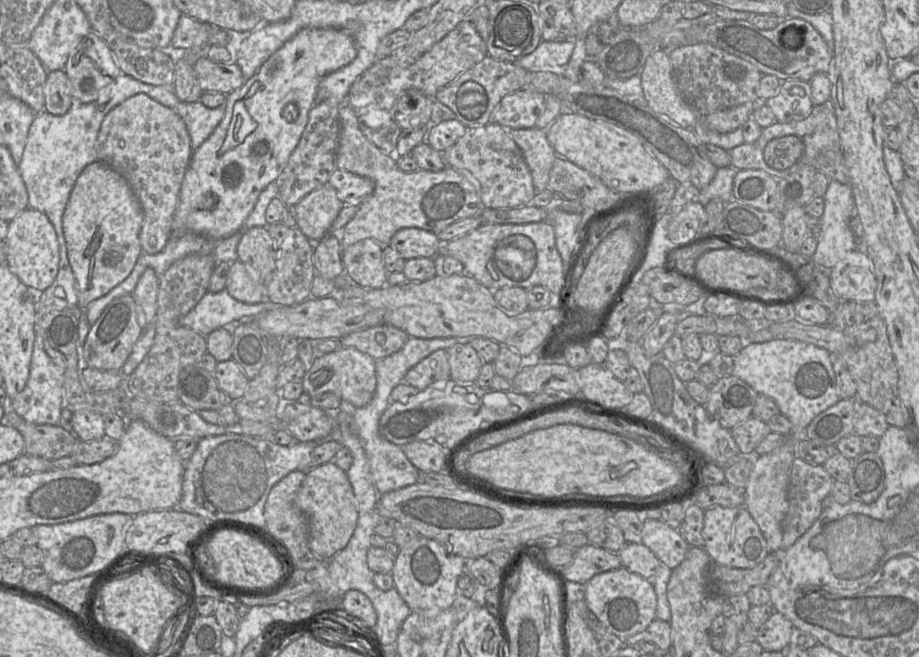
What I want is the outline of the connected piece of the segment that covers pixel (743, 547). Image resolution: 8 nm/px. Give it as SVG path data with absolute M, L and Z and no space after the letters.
M744 505L731 508L712 506L705 509L702 535L704 549L712 563L730 568L752 568L771 552L758 524Z

